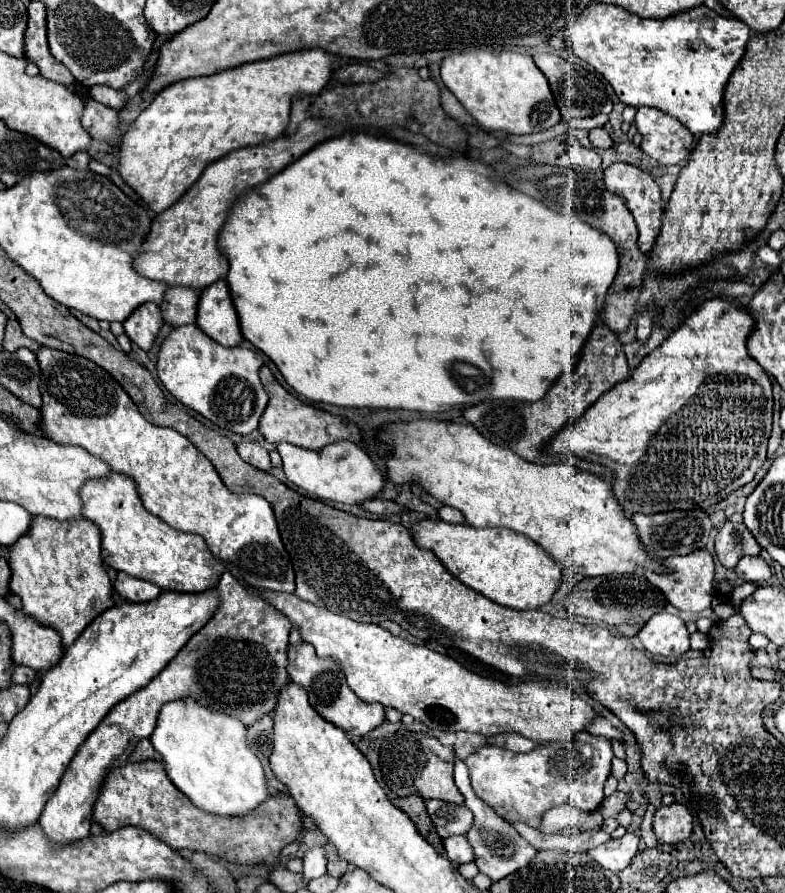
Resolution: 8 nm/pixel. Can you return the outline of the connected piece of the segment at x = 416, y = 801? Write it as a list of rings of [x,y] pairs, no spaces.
[[[413,795],[413,797],[399,797],[399,799],[393,799],[393,805],[399,807],[403,813],[407,813],[407,817],[415,823],[417,831],[425,839],[429,839],[435,833],[435,827],[433,827],[431,819],[429,819],[429,815],[425,811],[425,801],[421,797],[417,797],[417,795]]]

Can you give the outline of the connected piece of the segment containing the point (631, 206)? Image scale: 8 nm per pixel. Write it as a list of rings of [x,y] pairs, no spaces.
[[[613,163],[605,169],[605,185],[611,193],[619,195],[627,209],[633,213],[637,229],[639,229],[639,249],[643,253],[649,253],[655,245],[655,239],[661,229],[661,217],[663,217],[663,201],[661,201],[661,191],[659,185],[653,181],[653,177],[645,171],[641,171],[635,165],[629,163]]]

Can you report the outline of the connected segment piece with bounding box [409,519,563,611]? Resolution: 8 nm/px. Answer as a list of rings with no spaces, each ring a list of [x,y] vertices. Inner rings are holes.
[[[421,519],[411,525],[411,537],[421,549],[429,549],[469,589],[511,609],[539,609],[557,591],[563,571],[527,537],[507,529],[475,529],[469,525],[453,525],[441,519]]]

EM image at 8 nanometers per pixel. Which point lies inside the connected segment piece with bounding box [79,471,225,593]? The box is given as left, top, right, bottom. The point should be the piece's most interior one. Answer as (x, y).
(134, 541)

